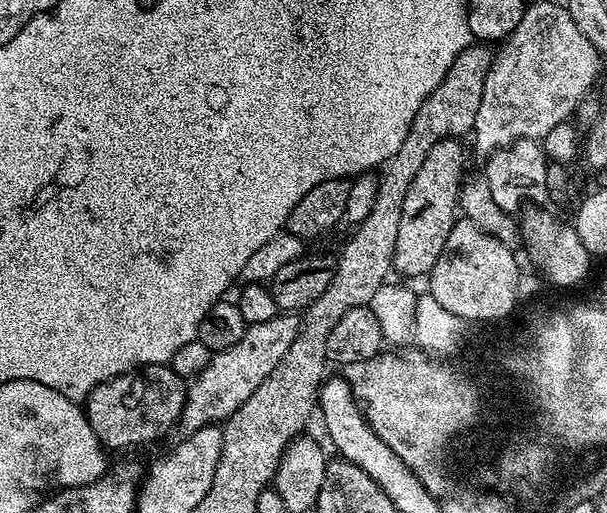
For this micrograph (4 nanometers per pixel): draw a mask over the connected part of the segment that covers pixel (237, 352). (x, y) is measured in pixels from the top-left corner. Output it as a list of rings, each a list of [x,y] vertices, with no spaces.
[[[279,313],[272,317],[272,321],[249,324],[244,337],[240,337],[240,341],[236,341],[236,345],[227,351],[213,352],[207,367],[189,380],[177,430],[188,436],[202,427],[225,423],[232,413],[236,413],[236,409],[240,409],[240,405],[244,405],[244,401],[248,401],[248,397],[252,397],[252,393],[256,393],[256,389],[260,389],[264,377],[280,365],[284,353],[288,353],[292,341],[296,341],[299,326],[297,314]]]

